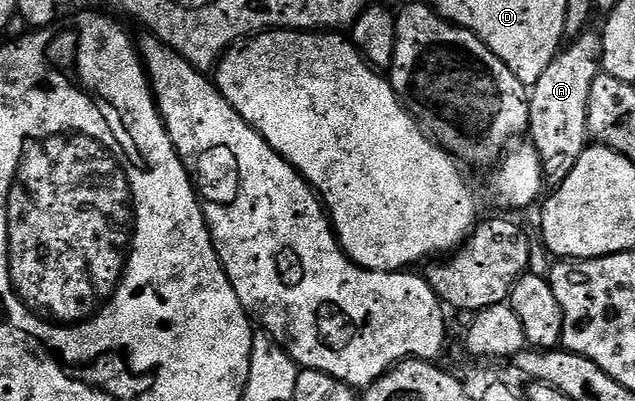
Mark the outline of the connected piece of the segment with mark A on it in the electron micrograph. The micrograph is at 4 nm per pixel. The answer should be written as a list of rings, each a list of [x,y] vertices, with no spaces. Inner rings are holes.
[[[585,32],[579,38],[571,39],[570,44],[565,45],[557,53],[556,58],[542,72],[542,77],[538,79],[538,84],[530,88],[528,95],[528,129],[527,137],[531,146],[538,152],[540,167],[544,173],[545,183],[549,187],[555,188],[574,172],[574,164],[582,156],[582,152],[589,145],[590,135],[588,132],[588,105],[590,104],[590,84],[594,84],[596,75],[601,73],[602,59],[604,56],[604,39],[599,33]]]

